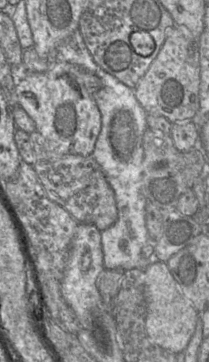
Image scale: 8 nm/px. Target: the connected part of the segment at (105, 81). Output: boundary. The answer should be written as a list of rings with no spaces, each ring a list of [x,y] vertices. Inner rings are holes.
[[[77,29],[57,47],[57,60],[76,64],[101,80],[101,88],[93,94],[102,118],[102,126],[92,157],[101,167],[109,185],[114,191],[118,218],[109,228],[101,231],[103,262],[108,270],[145,269],[158,258],[145,258],[141,251],[150,239],[146,227],[145,208],[147,198],[144,195],[142,162],[143,134],[147,130],[147,112],[137,101],[134,89],[123,84],[113,75],[104,71],[93,60],[82,35]]]

